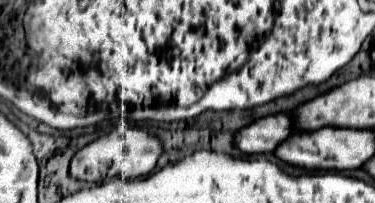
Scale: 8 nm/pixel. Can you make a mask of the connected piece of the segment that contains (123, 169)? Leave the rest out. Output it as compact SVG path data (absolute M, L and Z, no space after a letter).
M118 126L110 134L90 142L88 146L76 152L70 164L70 176L86 182L102 182L114 176L132 180L150 174L156 168L160 156L162 156L162 142L154 134L136 126Z

